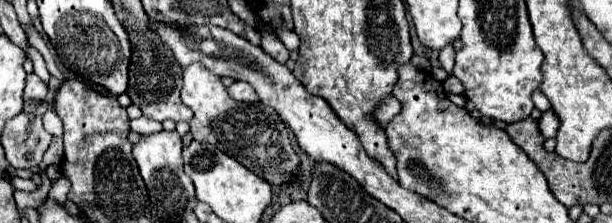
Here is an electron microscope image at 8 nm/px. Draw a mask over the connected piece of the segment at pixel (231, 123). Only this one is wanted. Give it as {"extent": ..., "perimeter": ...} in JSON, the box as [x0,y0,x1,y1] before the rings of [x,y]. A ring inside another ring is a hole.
{"extent":[182,64,300,186],"perimeter":[[[202,64],[186,66],[182,70],[182,80],[182,102],[194,112],[194,118],[190,122],[192,140],[212,144],[224,154],[230,154],[234,160],[238,160],[254,174],[262,176],[272,186],[292,180],[300,158],[288,138],[288,126],[282,122],[274,108],[264,106],[262,102],[246,104],[232,100],[222,80],[206,70]]]}

